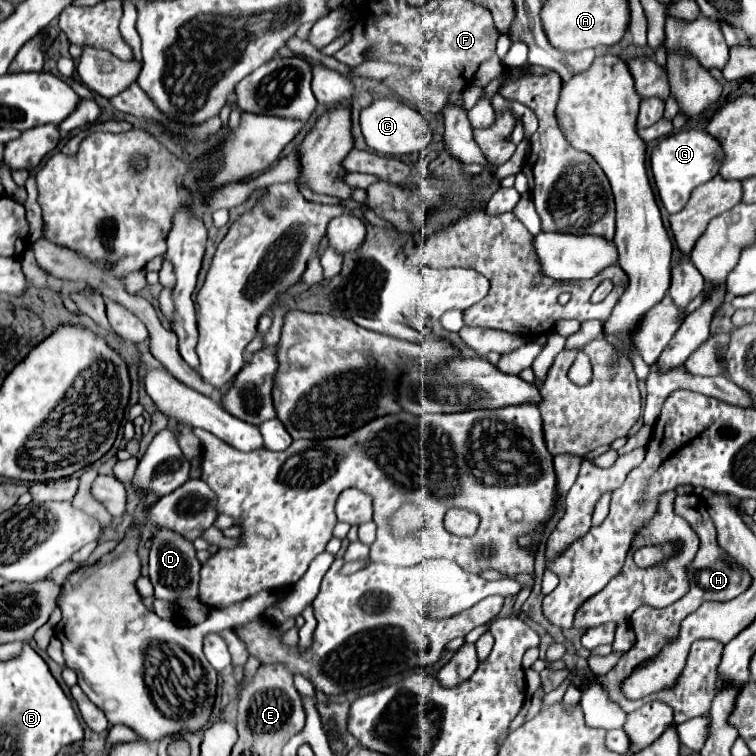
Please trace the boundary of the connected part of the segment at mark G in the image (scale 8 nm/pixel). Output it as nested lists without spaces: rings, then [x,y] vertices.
[[[684,129],[684,131],[670,133],[668,137],[660,139],[652,147],[650,169],[652,169],[652,177],[656,183],[660,201],[666,207],[666,211],[668,213],[682,211],[690,199],[690,193],[698,185],[702,185],[718,175],[722,157],[724,157],[724,153],[722,153],[720,143],[712,135],[708,135],[706,131],[700,131],[700,129]]]

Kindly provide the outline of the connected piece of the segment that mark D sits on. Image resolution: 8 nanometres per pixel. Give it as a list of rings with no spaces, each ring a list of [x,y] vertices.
[[[156,527],[152,535],[150,547],[150,581],[154,585],[154,597],[174,603],[176,599],[194,599],[198,595],[202,563],[196,557],[196,549],[192,541],[184,539],[176,531],[168,531],[164,527]]]

